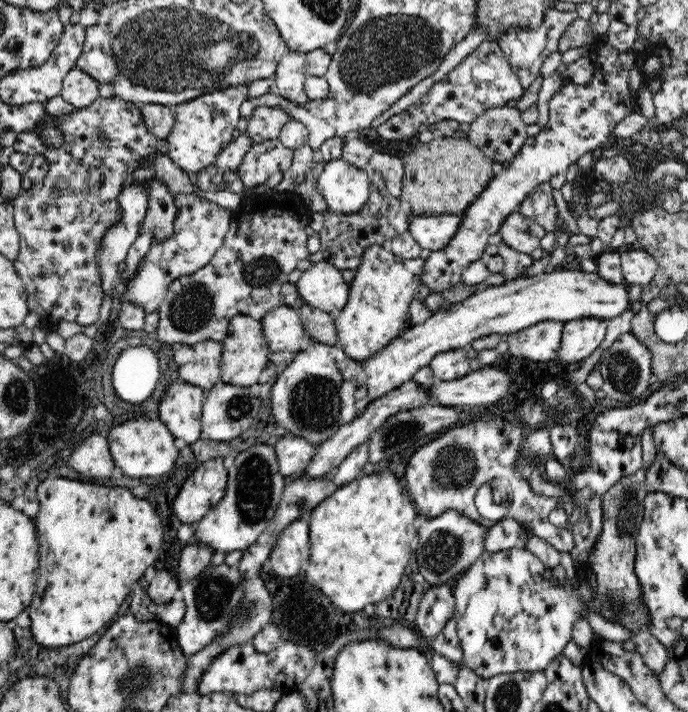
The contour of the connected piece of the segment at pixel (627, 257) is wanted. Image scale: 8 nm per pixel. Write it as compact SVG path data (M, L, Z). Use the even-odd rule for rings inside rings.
M634 250L622 254L622 274L626 284L646 286L652 282L658 268L656 259L646 251Z

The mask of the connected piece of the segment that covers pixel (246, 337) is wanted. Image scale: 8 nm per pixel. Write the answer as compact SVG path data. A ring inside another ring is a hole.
M244 315L231 318L227 325L227 335L221 340L221 345L223 348L220 365L221 381L241 387L251 387L258 383L258 378L266 368L268 355L271 352L263 335L261 321Z

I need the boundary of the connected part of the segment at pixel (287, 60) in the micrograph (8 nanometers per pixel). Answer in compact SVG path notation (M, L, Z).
M289 51L279 60L275 70L275 82L280 95L296 104L309 101L305 92L305 79L308 74L304 64L305 53Z

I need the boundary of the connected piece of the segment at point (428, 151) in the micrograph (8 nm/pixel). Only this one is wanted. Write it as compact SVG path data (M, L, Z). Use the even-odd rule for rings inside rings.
M437 135L402 159L404 176L400 196L410 203L414 216L464 214L494 177L493 160L463 135L449 138Z

